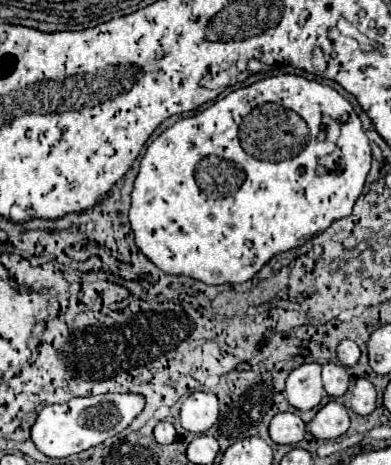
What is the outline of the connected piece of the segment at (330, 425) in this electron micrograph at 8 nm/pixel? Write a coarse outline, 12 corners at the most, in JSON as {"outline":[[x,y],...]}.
{"outline":[[329,401],[309,423],[317,439],[337,439],[349,429],[349,411]]}

